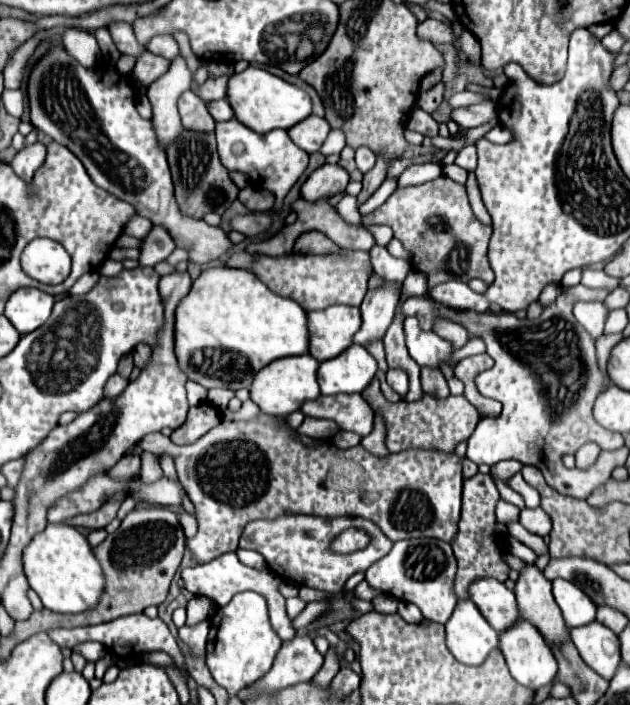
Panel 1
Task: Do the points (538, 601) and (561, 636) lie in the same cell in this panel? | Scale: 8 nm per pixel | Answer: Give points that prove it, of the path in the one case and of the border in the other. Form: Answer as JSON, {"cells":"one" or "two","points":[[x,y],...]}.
{"cells":"one","points":[[552,617]]}

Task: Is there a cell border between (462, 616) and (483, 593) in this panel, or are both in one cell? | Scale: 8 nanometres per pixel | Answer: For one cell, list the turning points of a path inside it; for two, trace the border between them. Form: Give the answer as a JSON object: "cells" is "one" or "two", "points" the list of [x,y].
{"cells":"two","points":[[469,599],[478,607],[480,614],[486,618],[488,624],[494,630],[500,632]]}

